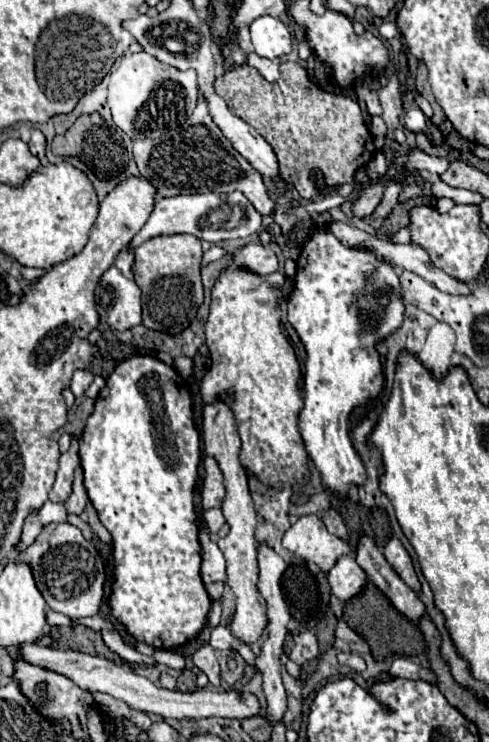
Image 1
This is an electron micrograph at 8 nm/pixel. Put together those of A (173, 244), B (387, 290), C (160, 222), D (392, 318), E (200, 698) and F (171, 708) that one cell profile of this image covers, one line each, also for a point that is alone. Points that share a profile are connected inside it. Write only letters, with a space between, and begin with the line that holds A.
A
B D
C
E F

